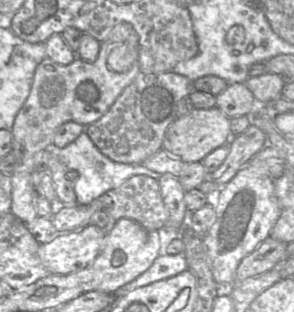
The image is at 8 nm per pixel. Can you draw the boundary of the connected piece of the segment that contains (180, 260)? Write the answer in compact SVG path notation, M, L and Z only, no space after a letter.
M184 252L179 254L160 254L152 265L136 279L120 288L115 296L132 291L163 279L168 279L187 270L187 260Z

